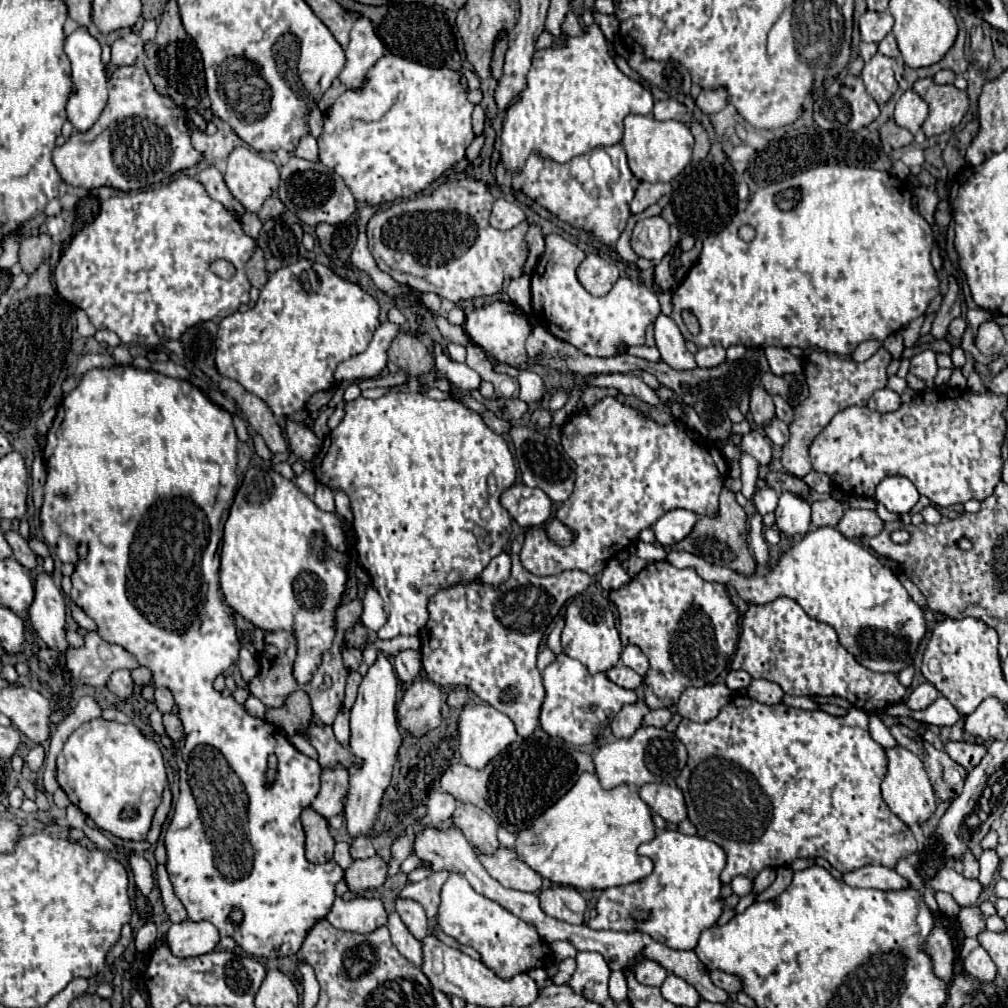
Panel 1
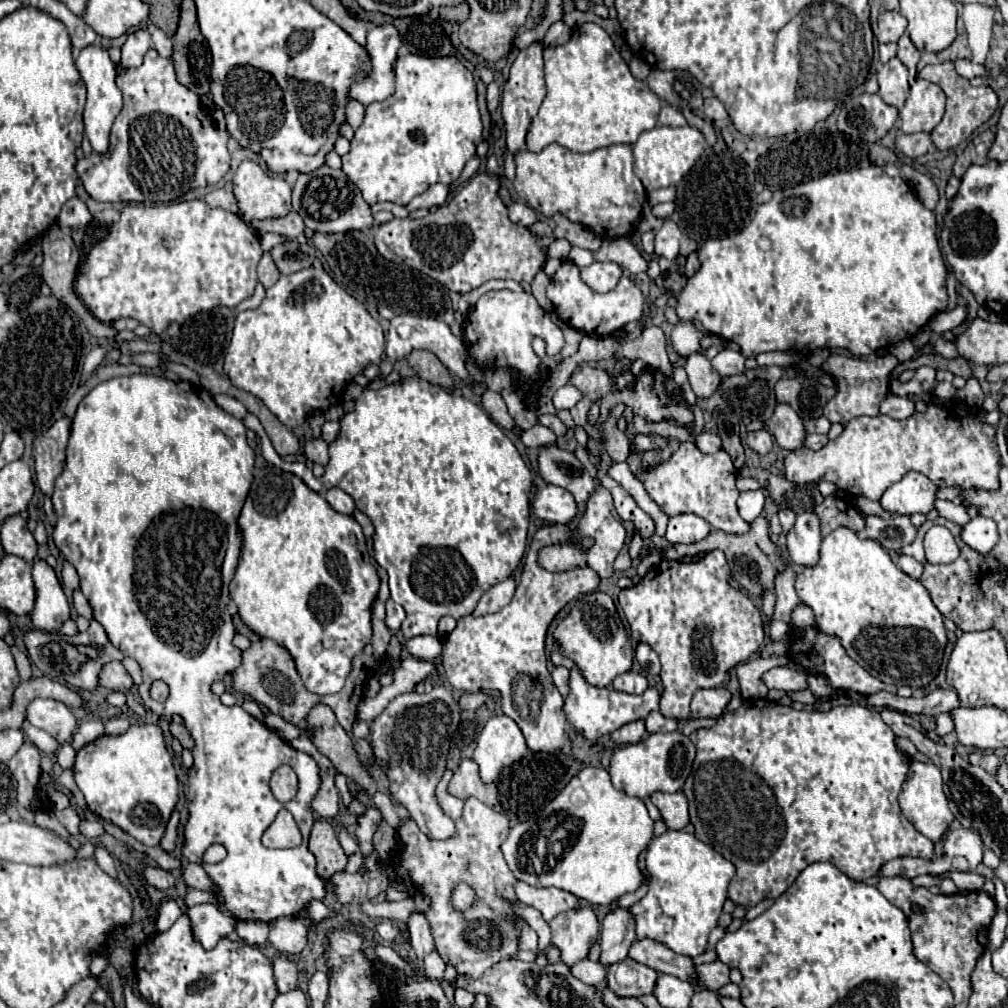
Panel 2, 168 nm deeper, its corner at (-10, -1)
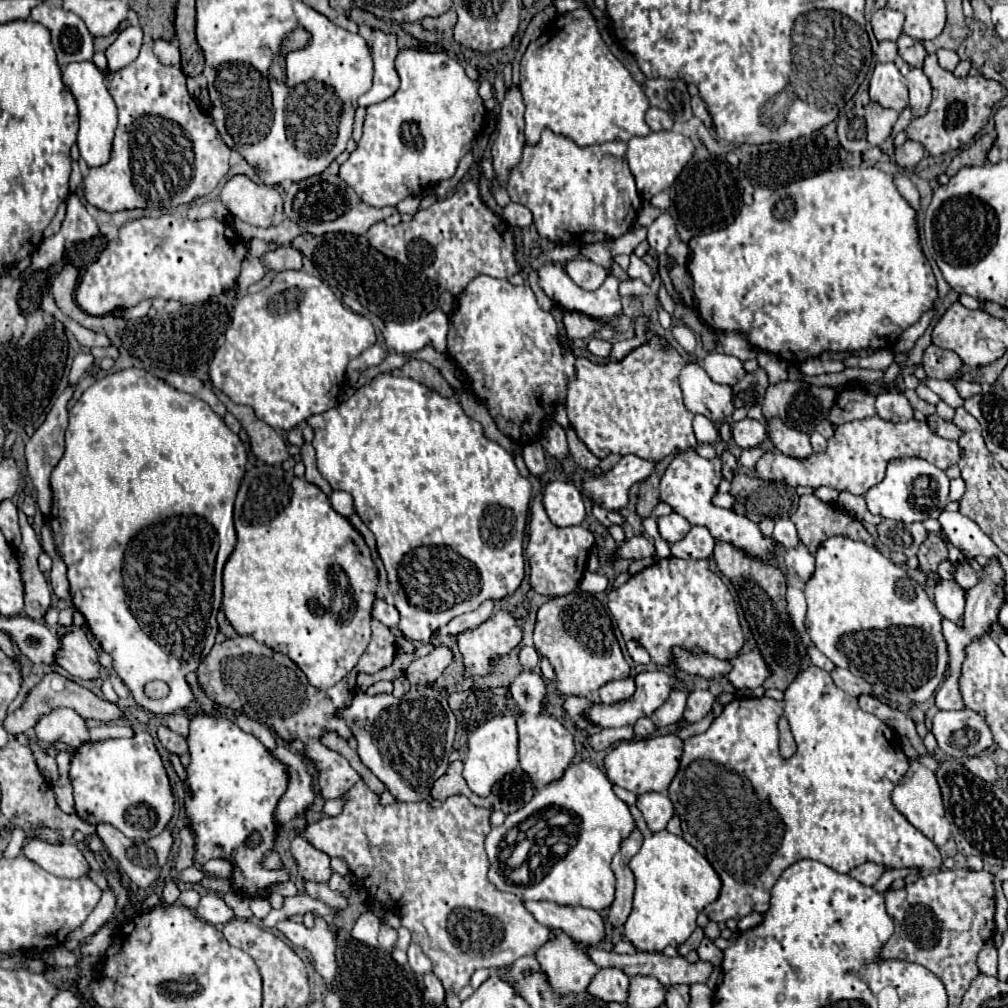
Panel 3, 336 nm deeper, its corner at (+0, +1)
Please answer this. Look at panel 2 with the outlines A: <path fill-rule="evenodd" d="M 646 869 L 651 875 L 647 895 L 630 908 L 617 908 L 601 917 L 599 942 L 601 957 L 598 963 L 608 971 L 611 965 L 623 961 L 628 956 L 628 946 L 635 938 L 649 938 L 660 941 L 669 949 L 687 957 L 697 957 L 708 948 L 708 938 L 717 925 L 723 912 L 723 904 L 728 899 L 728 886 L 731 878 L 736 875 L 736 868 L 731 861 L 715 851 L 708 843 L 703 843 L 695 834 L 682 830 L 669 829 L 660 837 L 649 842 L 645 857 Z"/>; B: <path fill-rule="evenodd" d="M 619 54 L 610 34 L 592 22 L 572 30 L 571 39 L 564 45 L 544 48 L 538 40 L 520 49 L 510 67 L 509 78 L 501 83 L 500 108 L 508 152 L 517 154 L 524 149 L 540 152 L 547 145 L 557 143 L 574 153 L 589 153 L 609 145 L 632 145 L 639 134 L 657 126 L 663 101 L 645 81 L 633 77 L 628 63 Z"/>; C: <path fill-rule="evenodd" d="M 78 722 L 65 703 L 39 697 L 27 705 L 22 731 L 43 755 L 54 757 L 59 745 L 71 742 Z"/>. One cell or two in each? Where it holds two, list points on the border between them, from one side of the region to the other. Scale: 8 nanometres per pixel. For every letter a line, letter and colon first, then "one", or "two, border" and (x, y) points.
A: two, border (628, 909), (628, 913), (634, 923), (636, 937)
B: two, border (544, 48), (542, 54), (545, 95), (537, 113), (526, 130), (524, 138), (525, 148)
C: two, border (26, 720), (45, 731), (59, 744)

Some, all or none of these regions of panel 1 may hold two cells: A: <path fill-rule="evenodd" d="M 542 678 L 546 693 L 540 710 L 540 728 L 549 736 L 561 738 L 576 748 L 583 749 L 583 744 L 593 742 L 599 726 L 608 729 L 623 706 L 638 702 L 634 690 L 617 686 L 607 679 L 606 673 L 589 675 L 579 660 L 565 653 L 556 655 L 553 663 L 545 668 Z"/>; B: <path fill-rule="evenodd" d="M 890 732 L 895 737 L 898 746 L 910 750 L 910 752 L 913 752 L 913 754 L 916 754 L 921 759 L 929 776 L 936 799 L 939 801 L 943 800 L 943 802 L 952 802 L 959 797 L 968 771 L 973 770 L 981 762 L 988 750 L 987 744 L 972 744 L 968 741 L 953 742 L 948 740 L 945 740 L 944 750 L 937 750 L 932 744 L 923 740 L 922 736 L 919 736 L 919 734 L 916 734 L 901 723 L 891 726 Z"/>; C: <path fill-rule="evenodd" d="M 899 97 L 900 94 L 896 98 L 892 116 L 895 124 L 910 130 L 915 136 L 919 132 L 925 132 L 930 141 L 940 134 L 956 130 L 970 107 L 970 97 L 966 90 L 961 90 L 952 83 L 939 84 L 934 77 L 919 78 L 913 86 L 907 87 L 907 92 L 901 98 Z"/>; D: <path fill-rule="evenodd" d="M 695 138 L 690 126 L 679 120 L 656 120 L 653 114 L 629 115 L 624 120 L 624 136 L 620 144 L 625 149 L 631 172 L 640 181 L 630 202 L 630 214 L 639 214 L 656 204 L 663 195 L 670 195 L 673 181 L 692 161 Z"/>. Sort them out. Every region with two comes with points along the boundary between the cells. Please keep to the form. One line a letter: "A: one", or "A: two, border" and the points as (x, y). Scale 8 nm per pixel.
A: one
B: two, border (943, 750), (955, 761), (967, 771)
C: two, border (909, 87), (914, 89), (928, 105), (927, 114), (920, 126), (920, 131)
D: two, border (640, 181), (665, 181), (672, 184)

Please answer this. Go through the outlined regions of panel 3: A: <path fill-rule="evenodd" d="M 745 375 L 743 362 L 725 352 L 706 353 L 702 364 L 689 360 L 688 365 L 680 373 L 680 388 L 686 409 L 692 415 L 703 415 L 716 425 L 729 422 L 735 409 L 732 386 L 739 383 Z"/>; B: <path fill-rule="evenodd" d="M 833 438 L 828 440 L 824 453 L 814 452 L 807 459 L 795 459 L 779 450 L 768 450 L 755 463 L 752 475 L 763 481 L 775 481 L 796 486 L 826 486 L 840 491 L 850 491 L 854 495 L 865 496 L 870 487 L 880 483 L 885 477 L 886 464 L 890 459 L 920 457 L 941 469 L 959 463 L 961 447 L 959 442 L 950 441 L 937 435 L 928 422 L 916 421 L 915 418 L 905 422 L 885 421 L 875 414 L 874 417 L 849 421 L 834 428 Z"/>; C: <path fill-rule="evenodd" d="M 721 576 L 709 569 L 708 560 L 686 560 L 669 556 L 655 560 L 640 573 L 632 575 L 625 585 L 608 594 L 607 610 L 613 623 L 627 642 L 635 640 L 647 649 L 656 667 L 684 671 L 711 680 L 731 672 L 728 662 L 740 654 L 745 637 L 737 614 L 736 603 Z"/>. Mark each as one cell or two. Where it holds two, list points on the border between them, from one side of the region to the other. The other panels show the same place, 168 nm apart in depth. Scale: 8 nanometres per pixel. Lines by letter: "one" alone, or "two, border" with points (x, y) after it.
A: two, border (702, 364), (705, 372), (711, 379), (715, 382), (731, 386)
B: one
C: two, border (727, 660), (703, 648), (678, 644), (670, 651), (677, 670)

